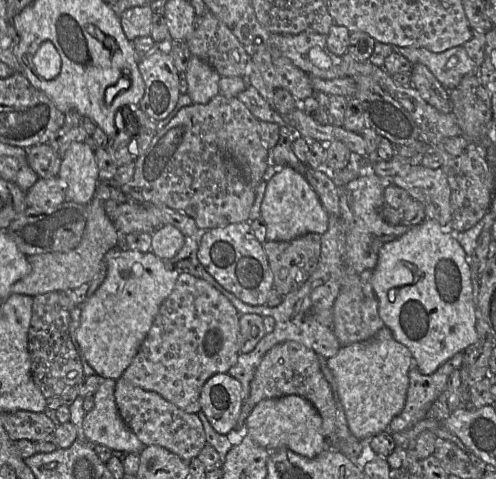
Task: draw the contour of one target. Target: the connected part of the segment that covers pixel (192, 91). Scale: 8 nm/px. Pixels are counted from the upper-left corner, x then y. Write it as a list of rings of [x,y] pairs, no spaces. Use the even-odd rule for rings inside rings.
[[[191,56],[186,70],[186,78],[187,94],[193,103],[208,103],[220,92],[221,75],[197,56]]]

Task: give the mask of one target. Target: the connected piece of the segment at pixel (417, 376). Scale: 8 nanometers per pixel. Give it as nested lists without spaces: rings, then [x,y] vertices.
[[[459,352],[444,362],[433,374],[422,374],[415,360],[409,369],[409,387],[405,406],[400,414],[395,416],[387,432],[399,432],[412,427],[426,418],[432,404],[446,390],[451,373],[461,369],[464,364],[464,352]]]

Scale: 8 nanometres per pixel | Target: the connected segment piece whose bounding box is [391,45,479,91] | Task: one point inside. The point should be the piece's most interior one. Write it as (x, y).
(449, 67)

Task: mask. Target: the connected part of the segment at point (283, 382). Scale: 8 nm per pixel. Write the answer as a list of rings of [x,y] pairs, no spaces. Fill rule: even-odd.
[[[284,341],[273,346],[262,358],[250,383],[250,393],[243,402],[235,430],[240,431],[252,409],[261,400],[299,395],[310,401],[322,418],[323,434],[328,448],[339,450],[337,435],[337,408],[329,382],[326,380],[316,352],[297,341]]]

